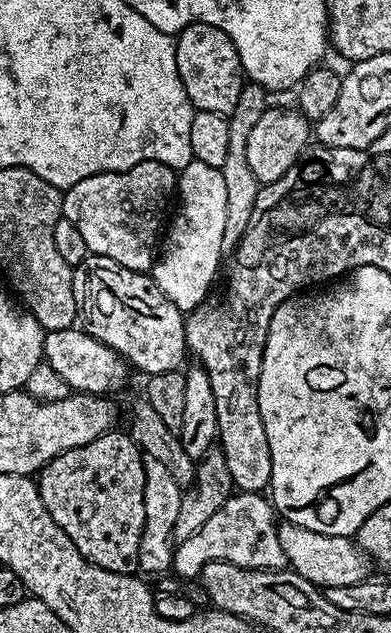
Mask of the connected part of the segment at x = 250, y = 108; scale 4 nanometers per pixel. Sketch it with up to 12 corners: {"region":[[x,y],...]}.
{"region":[[247,83],[228,119],[228,193],[223,253],[252,222],[260,185],[248,162],[248,134],[268,93]]}

